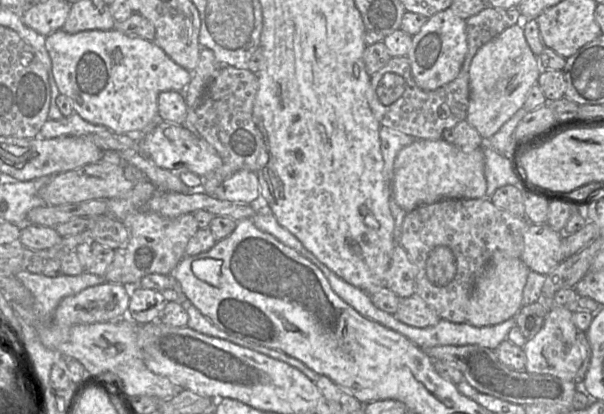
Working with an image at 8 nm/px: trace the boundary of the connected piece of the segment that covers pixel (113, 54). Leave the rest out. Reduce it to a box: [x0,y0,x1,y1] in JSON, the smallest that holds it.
[45,29,192,135]

